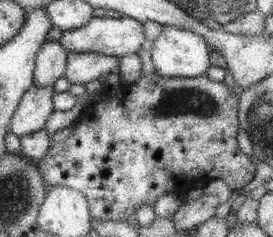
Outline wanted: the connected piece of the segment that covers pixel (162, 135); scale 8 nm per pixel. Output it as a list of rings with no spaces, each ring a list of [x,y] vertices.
[[[155,72],[153,81],[142,74],[137,83],[123,84],[115,93],[103,92],[105,101],[87,107],[69,138],[53,142],[50,151],[36,162],[48,188],[67,185],[87,197],[95,221],[127,221],[141,204],[154,206],[164,192],[188,192],[191,182],[202,176],[221,179],[233,190],[253,180],[256,165],[237,145],[237,94],[224,82],[215,82],[206,75],[165,78]]]

